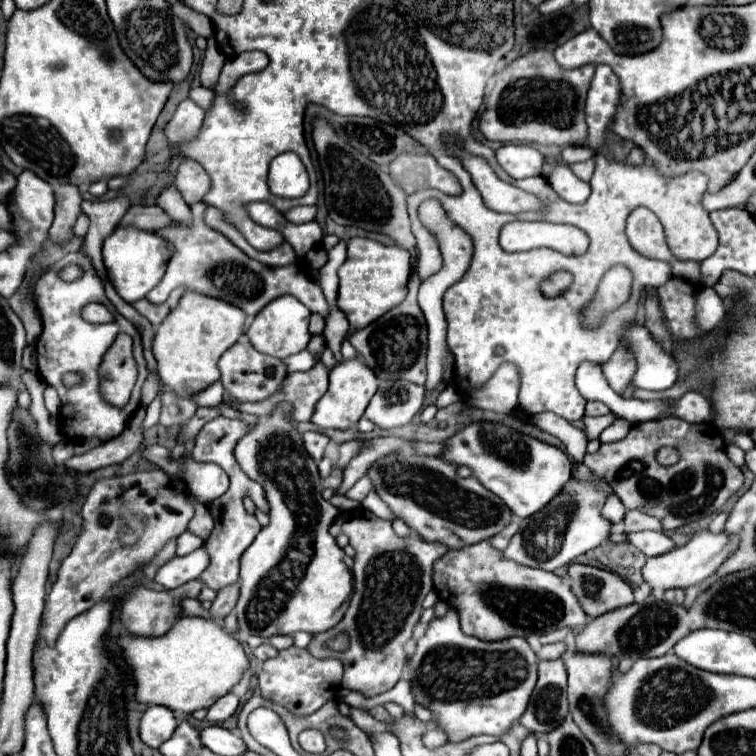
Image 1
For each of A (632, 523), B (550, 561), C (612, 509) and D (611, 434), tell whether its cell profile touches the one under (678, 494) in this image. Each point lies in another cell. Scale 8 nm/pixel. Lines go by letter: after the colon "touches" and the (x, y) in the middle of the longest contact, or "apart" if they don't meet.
A: touches (646, 514)
B: touches (605, 481)
C: touches (621, 501)
D: touches (618, 439)

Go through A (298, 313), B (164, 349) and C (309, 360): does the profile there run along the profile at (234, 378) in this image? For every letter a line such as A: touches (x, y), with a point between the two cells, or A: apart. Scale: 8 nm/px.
A: touches (266, 353)
B: touches (220, 357)
C: touches (286, 367)

